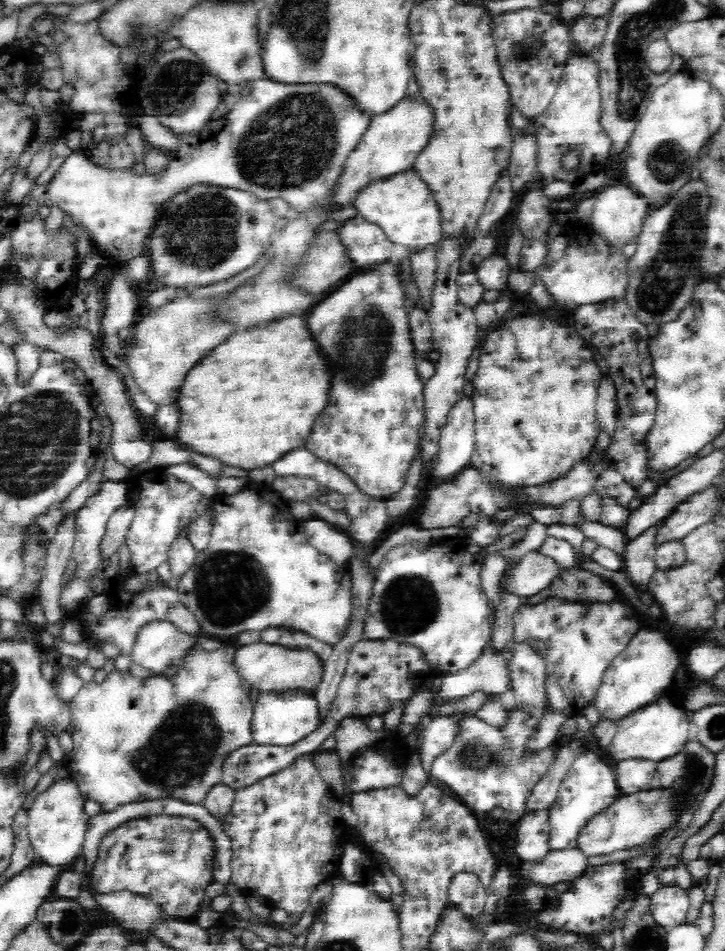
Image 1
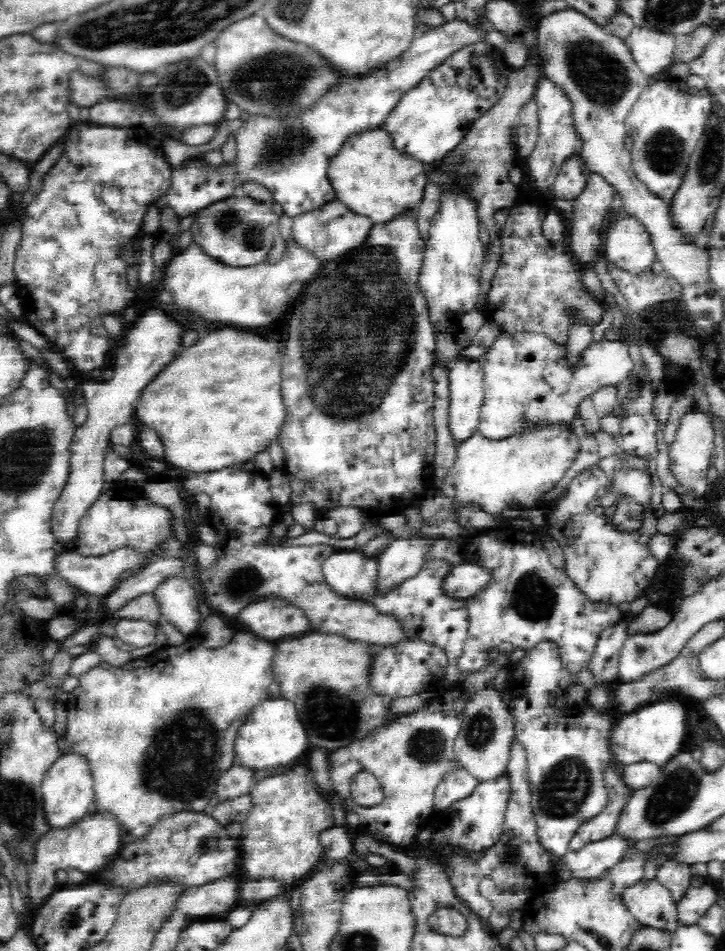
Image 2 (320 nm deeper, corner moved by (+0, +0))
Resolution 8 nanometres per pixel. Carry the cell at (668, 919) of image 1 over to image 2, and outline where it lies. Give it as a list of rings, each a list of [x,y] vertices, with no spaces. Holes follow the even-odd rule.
[[[656,880],[636,882],[624,890],[624,903],[632,916],[643,926],[674,932],[677,930],[678,909],[672,891]]]

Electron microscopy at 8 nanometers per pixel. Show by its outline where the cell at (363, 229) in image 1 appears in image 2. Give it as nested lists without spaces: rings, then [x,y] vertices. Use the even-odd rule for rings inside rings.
[[[336,200],[319,211],[296,216],[293,219],[292,236],[301,246],[312,249],[318,259],[326,262],[344,257],[348,252],[362,247],[373,228],[374,224],[368,217],[352,213],[342,202]]]

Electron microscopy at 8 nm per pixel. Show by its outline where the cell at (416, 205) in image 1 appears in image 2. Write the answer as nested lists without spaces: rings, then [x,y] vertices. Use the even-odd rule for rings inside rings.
[[[383,130],[355,135],[332,158],[328,179],[337,195],[352,213],[368,217],[373,224],[388,224],[406,213],[417,211],[422,203],[429,167],[397,152]]]

